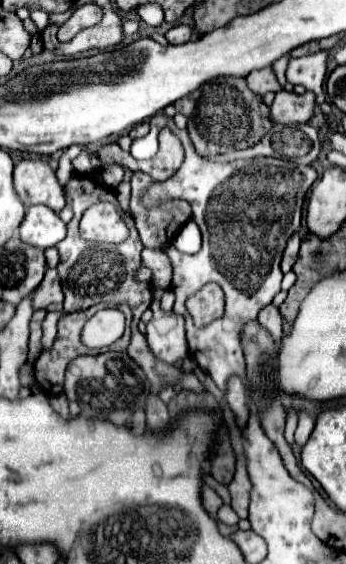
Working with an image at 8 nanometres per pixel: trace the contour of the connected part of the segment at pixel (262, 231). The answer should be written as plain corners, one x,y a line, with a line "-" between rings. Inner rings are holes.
178,128
178,138
184,146
184,164
168,182
150,186
144,194
144,204
154,208
154,204
164,202
166,198
182,198
192,206
192,220
202,232
200,252
190,256
166,250
174,268
174,312
180,312
186,318
190,356
210,374
218,388
226,388
230,376
246,374
240,330
248,320
257,318
258,310
268,306
280,292
282,252
290,236
300,228
302,204
306,192
318,178
318,172
312,166
282,158
252,158
228,164
208,162
194,152
186,130
-
206,282
222,286
226,294
226,314
208,324
208,328
196,328
186,310
186,300

